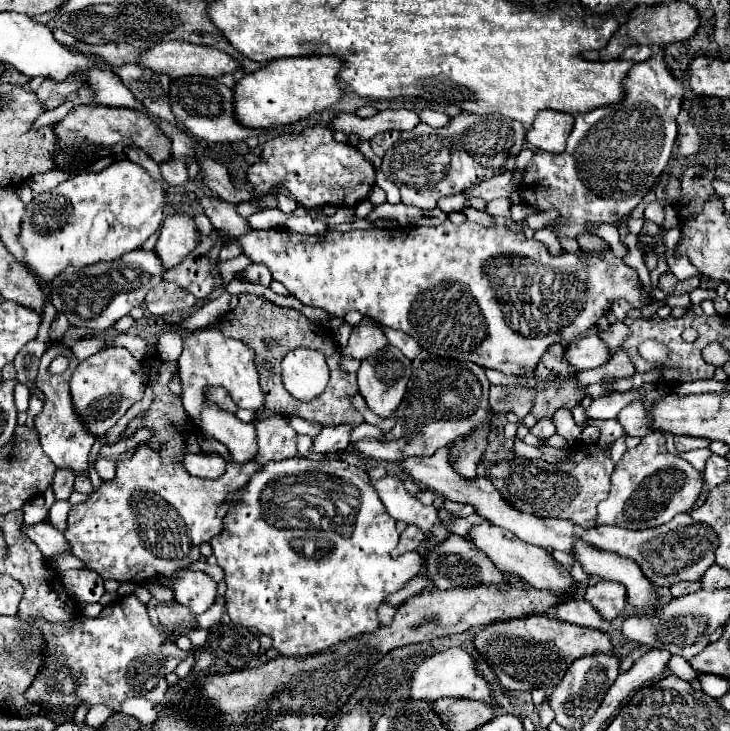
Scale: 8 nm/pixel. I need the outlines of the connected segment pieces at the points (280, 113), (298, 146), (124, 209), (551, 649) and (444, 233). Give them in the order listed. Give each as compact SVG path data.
M290 57L290 59L278 59L278 61L270 61L266 67L242 75L236 85L234 85L234 115L238 115L238 123L242 123L244 127L250 129L272 129L276 125L292 125L300 119L306 119L312 113L324 111L330 105L334 105L340 95L340 83L336 79L338 71L340 71L342 63L336 57Z
M328 123L304 127L302 133L276 135L264 143L260 157L262 161L248 169L248 181L256 193L262 195L268 193L270 187L286 187L304 209L322 209L326 205L354 207L370 195L376 181L374 165L358 147L334 141Z
M124 159L114 161L100 173L80 173L66 179L56 189L36 195L26 205L26 215L22 219L18 241L24 247L24 265L42 281L52 283L68 265L88 267L102 261L116 261L124 253L138 249L164 221L164 189L146 173L146 169Z
M530 615L530 619L490 623L474 635L472 643L480 657L496 673L500 685L508 691L530 691L532 687L544 691L552 689L564 677L574 659L596 651L614 651L606 633L590 627L586 629L570 623L558 623L558 619L550 619L548 615Z
M446 221L438 227L396 227L396 229L380 229L380 227L372 227L372 229L354 229L354 231L328 231L324 235L298 235L286 229L266 229L266 231L248 231L244 235L240 235L238 239L230 239L226 237L222 231L214 229L212 231L218 241L212 247L212 257L218 257L220 249L230 243L230 241L238 241L242 253L246 257L252 259L252 263L262 263L270 269L272 279L280 281L294 297L298 297L304 305L312 305L312 307L320 307L324 311L328 311L330 315L336 317L344 317L350 311L360 311L364 317L392 327L392 329L400 329L404 333L408 333L412 339L416 339L416 343L424 349L430 351L438 357L448 357L448 359L458 359L458 361L472 361L478 363L484 369L496 369L500 373L506 375L530 375L538 363L538 359L544 355L544 351L552 345L552 343L570 343L574 339L578 339L584 331L588 331L608 309L616 299L626 299L628 303L632 303L632 307L644 307L646 305L646 295L640 293L638 289L638 273L628 267L622 259L614 259L612 251L606 253L606 257L598 257L592 253L582 253L582 255L572 255L572 253L562 253L562 255L550 255L550 251L546 249L544 243L536 241L536 239L526 239L524 233L514 233L506 227L482 227L478 223L472 221L464 221L460 225L454 225L452 221Z

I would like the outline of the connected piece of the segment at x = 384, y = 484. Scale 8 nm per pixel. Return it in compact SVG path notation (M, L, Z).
M384 477L384 479L372 481L372 483L374 483L374 487L376 487L376 491L378 491L378 495L380 495L380 499L382 499L384 507L386 507L386 511L388 511L390 517L394 517L396 521L404 521L404 523L418 525L422 531L428 531L428 529L438 521L438 511L436 511L436 507L434 507L434 505L430 505L430 507L422 505L416 497L412 497L412 495L404 489L404 483L402 483L398 477Z

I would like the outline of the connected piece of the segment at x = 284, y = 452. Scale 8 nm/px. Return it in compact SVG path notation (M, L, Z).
M282 415L256 421L258 435L258 455L256 463L266 465L268 461L282 461L296 455L296 431L288 425Z

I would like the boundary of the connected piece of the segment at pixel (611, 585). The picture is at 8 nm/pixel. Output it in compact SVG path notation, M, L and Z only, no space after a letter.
M596 581L588 585L584 599L606 619L616 619L626 605L626 589L614 581Z

